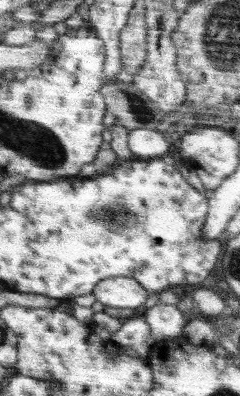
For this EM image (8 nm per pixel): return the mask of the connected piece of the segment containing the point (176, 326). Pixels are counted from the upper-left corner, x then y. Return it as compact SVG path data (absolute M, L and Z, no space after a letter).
M157 303L145 311L144 318L151 337L157 342L180 337L188 322L174 304Z

